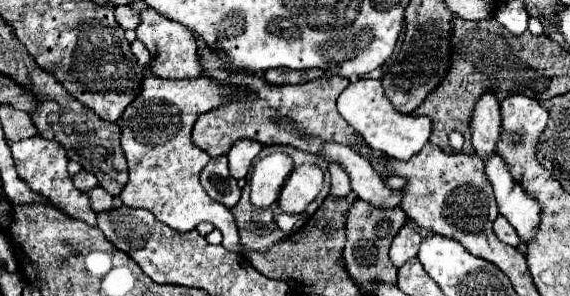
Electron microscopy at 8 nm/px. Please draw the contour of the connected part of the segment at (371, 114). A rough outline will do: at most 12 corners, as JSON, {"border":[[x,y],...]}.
{"border":[[352,77],[338,113],[392,159],[410,159],[432,123],[398,113],[381,80]]}

